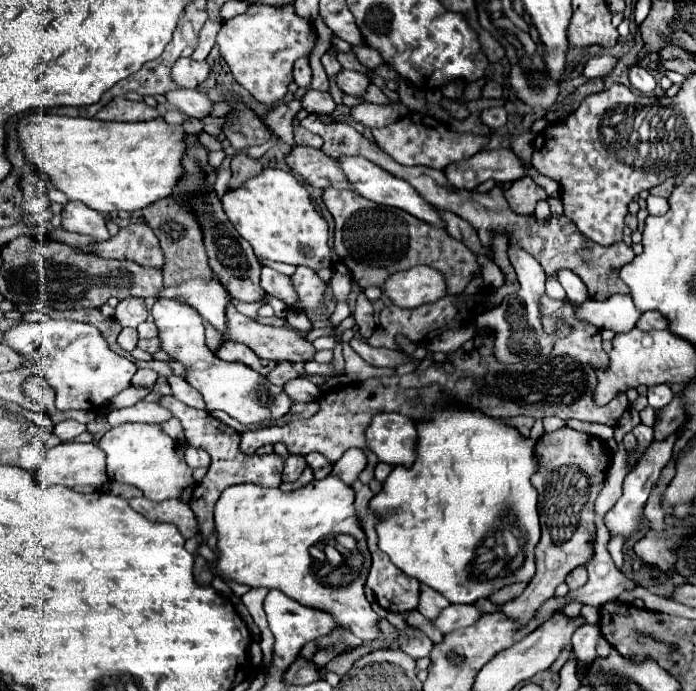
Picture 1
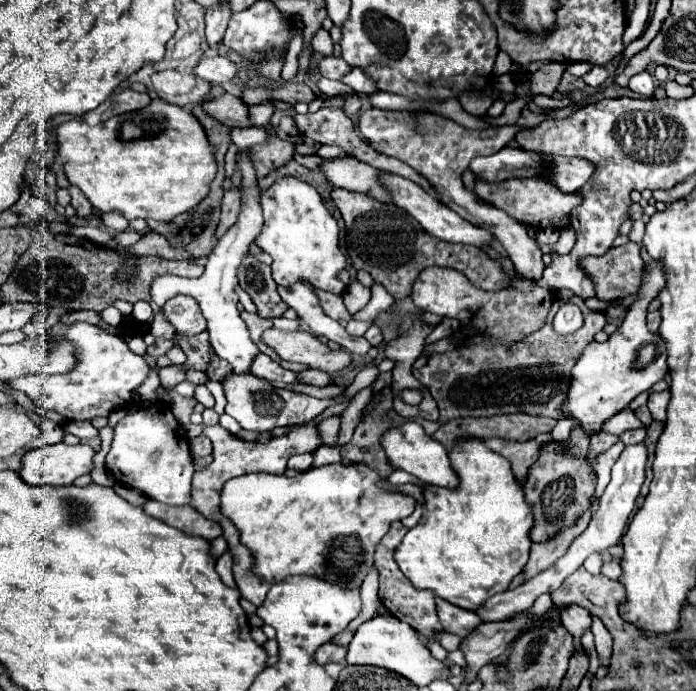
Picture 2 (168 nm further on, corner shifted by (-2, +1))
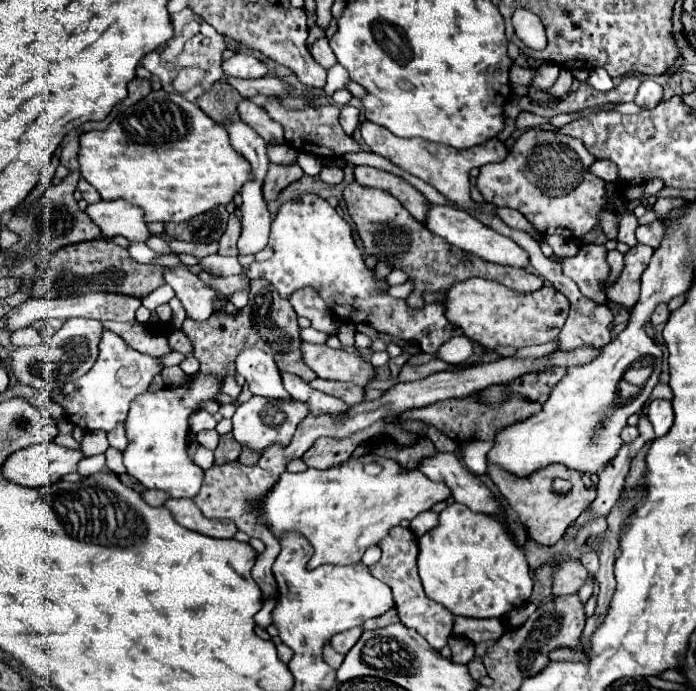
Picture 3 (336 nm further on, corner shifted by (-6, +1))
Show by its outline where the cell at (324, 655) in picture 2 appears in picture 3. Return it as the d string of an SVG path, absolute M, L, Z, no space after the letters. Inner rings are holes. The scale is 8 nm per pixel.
M356 626L356 628L350 628L350 630L346 630L346 632L334 634L334 636L330 638L330 644L332 644L332 648L338 650L340 654L346 654L346 652L358 642L358 638L362 636L362 632L364 632L364 628L362 628L362 626Z

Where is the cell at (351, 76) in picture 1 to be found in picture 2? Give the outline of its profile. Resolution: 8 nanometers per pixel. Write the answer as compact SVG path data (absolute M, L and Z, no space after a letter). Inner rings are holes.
M328 56L328 58L322 58L320 64L318 64L318 70L324 78L330 78L330 80L342 80L350 70L352 66L348 66L342 58L334 58L334 56Z

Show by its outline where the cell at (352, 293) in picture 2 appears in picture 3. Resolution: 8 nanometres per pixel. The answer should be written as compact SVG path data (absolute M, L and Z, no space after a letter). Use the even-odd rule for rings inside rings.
M406 280L404 284L400 284L400 286L392 286L390 290L388 290L388 294L390 296L394 296L394 298L402 298L402 300L406 300L408 296L410 296L410 292L414 290L414 282L410 282L410 280Z

